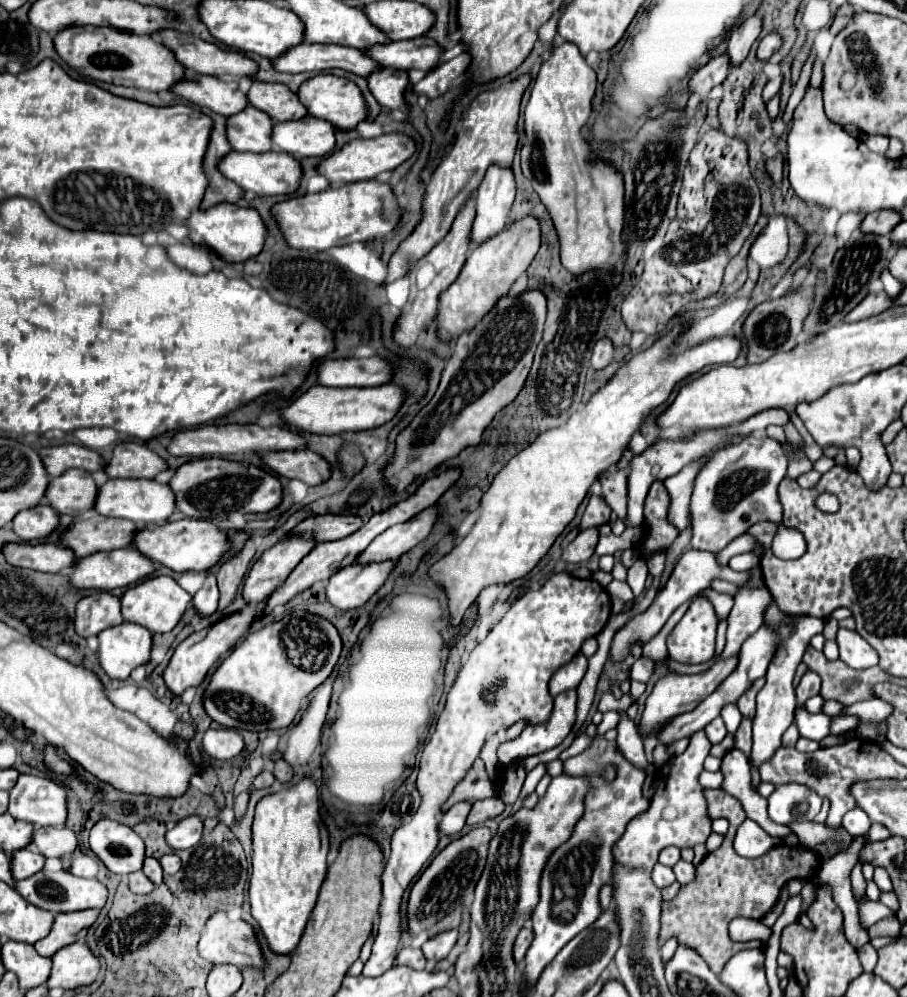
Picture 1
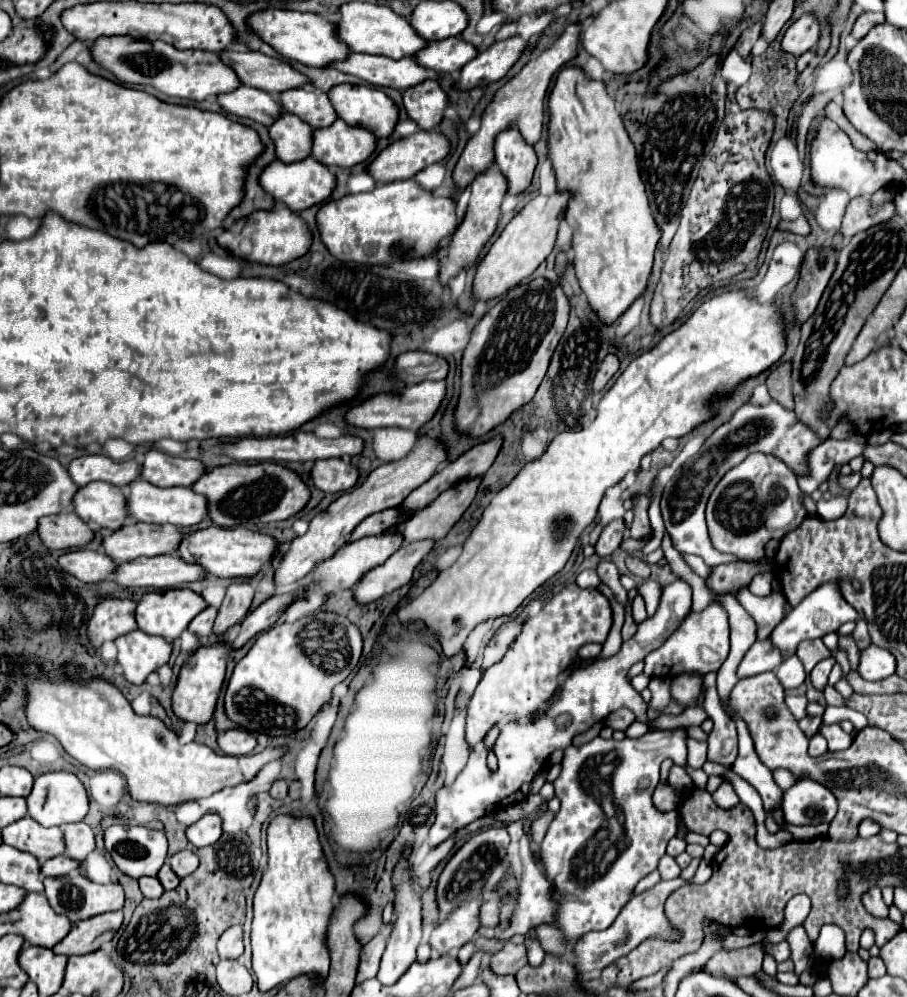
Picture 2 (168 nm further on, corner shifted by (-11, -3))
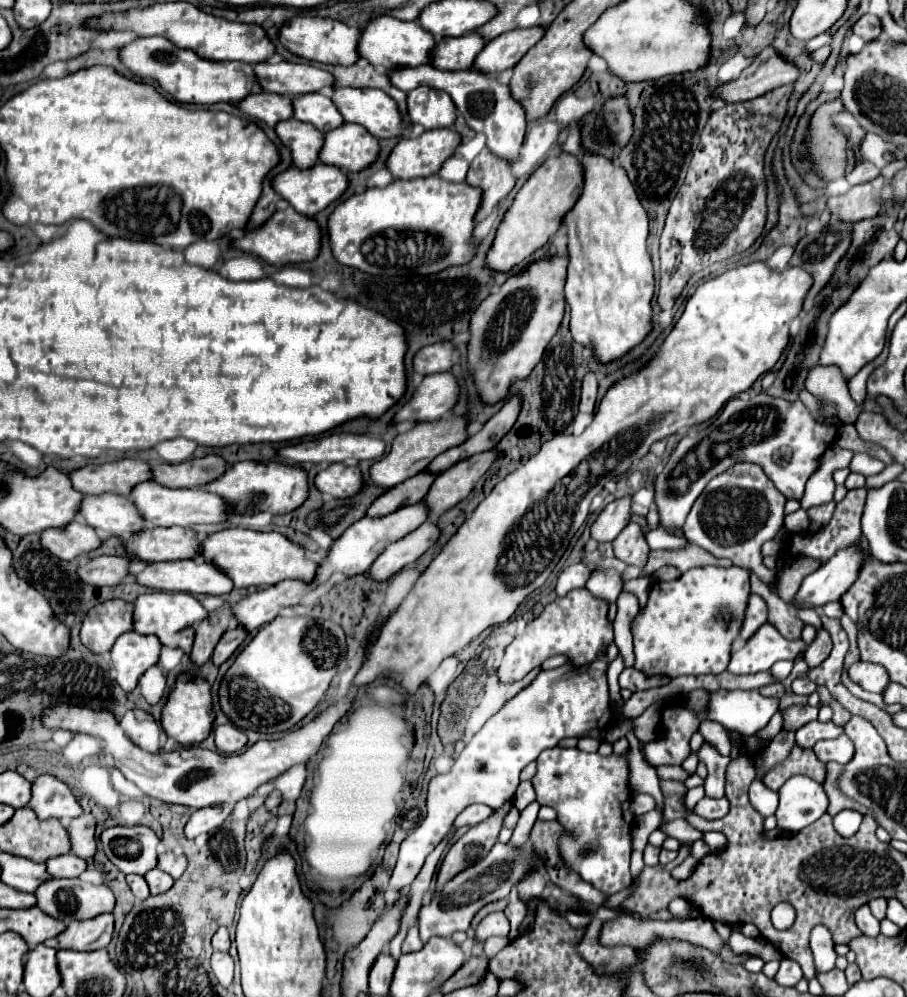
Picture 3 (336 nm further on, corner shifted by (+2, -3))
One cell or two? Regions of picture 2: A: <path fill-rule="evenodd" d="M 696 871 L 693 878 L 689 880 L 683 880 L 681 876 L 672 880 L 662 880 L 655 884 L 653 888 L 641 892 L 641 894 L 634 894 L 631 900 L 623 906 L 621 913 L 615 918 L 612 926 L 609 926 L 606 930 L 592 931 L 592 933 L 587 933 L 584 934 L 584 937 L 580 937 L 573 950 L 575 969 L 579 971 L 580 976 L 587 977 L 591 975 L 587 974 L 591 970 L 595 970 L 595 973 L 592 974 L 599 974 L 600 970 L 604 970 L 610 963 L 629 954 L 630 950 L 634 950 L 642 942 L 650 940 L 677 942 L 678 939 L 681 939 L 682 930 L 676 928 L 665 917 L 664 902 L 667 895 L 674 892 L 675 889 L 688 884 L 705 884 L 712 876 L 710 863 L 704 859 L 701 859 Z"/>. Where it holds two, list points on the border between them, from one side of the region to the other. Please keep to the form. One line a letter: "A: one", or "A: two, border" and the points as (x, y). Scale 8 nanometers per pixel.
A: one

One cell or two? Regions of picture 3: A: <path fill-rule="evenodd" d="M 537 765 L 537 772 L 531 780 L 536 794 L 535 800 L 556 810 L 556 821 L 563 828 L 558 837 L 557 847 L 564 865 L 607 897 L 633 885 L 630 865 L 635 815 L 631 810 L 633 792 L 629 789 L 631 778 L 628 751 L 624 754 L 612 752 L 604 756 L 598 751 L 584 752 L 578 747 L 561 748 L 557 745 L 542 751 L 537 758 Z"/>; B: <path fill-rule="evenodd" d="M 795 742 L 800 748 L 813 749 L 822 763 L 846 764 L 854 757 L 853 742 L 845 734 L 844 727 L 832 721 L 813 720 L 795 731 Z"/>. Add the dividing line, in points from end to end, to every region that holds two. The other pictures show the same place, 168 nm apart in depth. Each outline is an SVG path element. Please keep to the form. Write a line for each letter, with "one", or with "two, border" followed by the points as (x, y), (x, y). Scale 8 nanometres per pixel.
A: one
B: two, border (844, 734), (838, 737), (820, 739), (813, 748)

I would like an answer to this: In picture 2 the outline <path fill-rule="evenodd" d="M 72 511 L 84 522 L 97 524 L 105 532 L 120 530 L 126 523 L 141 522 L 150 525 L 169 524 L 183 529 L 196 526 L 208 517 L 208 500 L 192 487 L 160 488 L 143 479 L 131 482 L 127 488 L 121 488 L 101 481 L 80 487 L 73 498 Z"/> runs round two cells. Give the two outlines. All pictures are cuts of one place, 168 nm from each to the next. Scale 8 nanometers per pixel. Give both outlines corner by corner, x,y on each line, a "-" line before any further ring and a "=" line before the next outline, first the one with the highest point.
143,479
131,482
127,487
128,523
141,522
150,525
169,524
183,529
196,526
208,517
208,500
192,487
160,488
=
101,481
80,487
73,498
72,511
84,522
97,524
105,532
120,530
128,523
128,489

